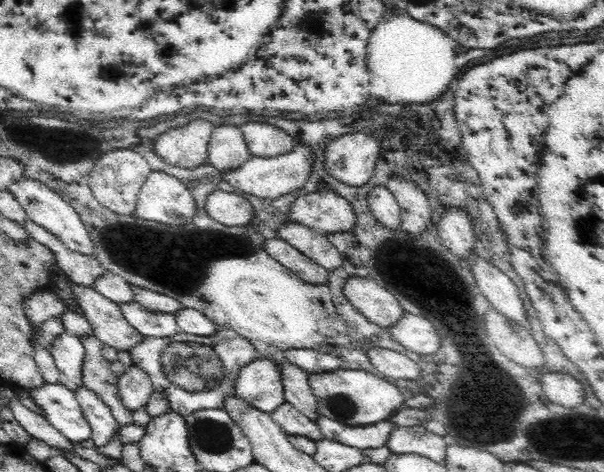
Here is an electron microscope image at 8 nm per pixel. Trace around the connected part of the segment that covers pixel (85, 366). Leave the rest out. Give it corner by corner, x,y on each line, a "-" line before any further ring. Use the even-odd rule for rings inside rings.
94,334
80,336
85,348
82,363
82,382
110,407
113,417
120,427
133,424
131,410
122,403
118,388
119,376
109,367
109,360
102,355
102,345

